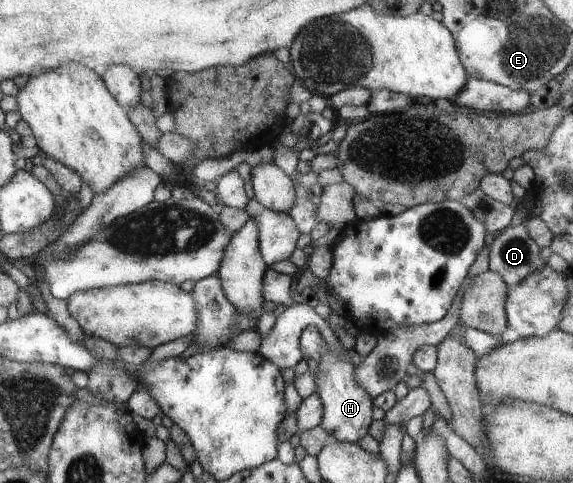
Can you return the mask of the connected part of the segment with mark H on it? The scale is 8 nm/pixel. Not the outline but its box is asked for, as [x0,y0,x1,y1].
[314,345,373,444]

